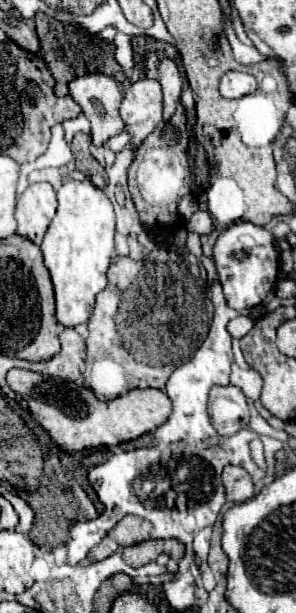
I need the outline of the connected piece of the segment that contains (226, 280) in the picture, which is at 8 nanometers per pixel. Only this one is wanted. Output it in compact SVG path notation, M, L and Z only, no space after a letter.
M237 221L219 235L213 247L213 259L225 299L229 301L229 307L237 311L257 307L279 279L279 253L275 237L265 227L257 227L247 221Z

